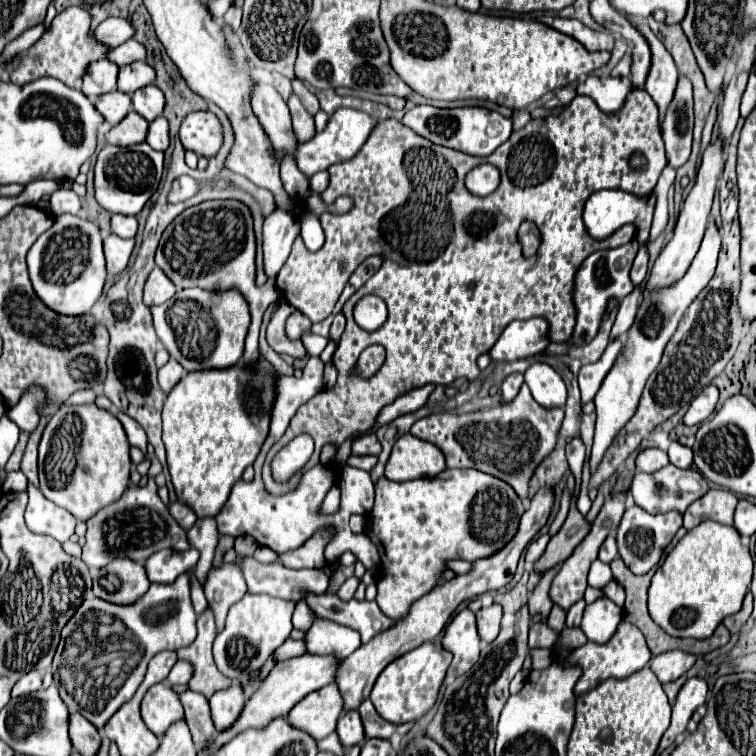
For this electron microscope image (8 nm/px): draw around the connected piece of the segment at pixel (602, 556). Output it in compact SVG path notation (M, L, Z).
M607 536L607 540L603 542L603 546L599 550L599 560L605 562L605 564L609 564L615 556L617 556L617 542L615 542L613 536Z

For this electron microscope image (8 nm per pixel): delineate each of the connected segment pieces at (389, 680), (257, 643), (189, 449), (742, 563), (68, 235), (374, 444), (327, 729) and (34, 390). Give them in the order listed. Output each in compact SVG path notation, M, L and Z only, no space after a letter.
M425 642L419 648L403 654L401 658L393 660L377 678L373 692L371 692L371 702L377 708L377 712L393 724L403 724L403 722L415 722L423 714L427 714L433 704L437 702L439 688L445 680L447 668L451 664L449 652L441 648L439 644Z
M247 592L241 598L241 602L233 604L233 608L227 614L223 632L219 632L213 642L213 656L217 668L233 680L239 680L241 676L247 676L251 670L261 668L273 654L273 650L289 638L289 632L293 630L291 616L295 612L295 606L295 600L281 600L265 594Z
M259 354L253 364L187 372L167 394L163 406L167 464L177 498L189 504L197 518L215 516L243 470L255 462L269 434L277 376L271 362Z
M707 520L689 530L657 568L649 586L649 614L669 636L709 638L723 618L737 614L751 584L753 560L733 526Z
M73 214L57 216L53 226L47 232L43 232L31 246L27 254L27 266L37 296L49 308L53 308L59 314L71 316L87 314L101 296L107 276L103 238L99 226Z
M375 434L363 436L363 438L353 442L353 454L373 454L373 456L377 456L379 452L381 452L381 444L379 444Z
M329 684L323 686L321 690L307 694L287 714L287 720L289 724L293 724L293 728L309 732L309 736L313 736L313 740L319 742L335 730L339 716L341 716L341 694L335 684Z
M31 384L21 400L9 410L9 418L27 432L33 432L41 420L41 410L47 406L49 394L39 384Z

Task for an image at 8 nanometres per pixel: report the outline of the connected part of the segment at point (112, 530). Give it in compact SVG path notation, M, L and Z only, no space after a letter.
M155 458L153 466L149 468L147 486L143 488L129 486L129 490L117 502L105 506L93 518L87 520L87 536L85 536L87 542L83 546L83 556L81 556L87 566L103 568L117 556L129 556L141 562L141 560L147 560L153 552L159 552L165 548L175 552L185 552L193 548L187 538L187 530L175 522L175 518L169 514L169 508L161 502L157 494L155 476L159 472L161 472L161 464Z

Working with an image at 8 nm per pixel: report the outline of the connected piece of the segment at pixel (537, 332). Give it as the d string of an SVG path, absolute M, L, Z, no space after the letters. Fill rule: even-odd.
M531 318L525 322L511 322L489 354L497 362L515 362L519 358L535 356L535 352L543 352L547 344L547 322Z

